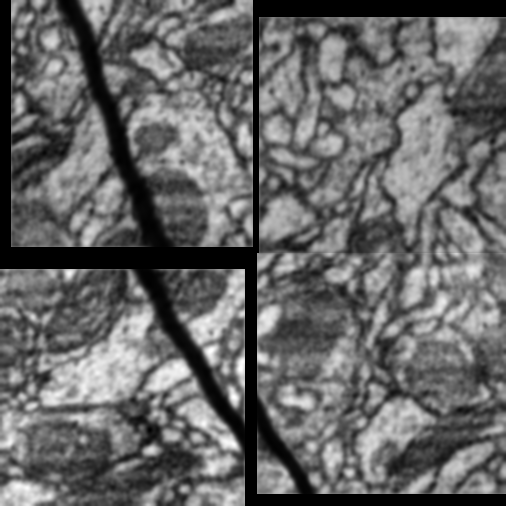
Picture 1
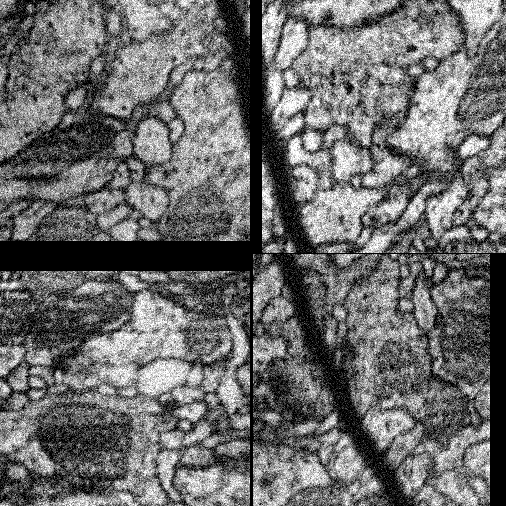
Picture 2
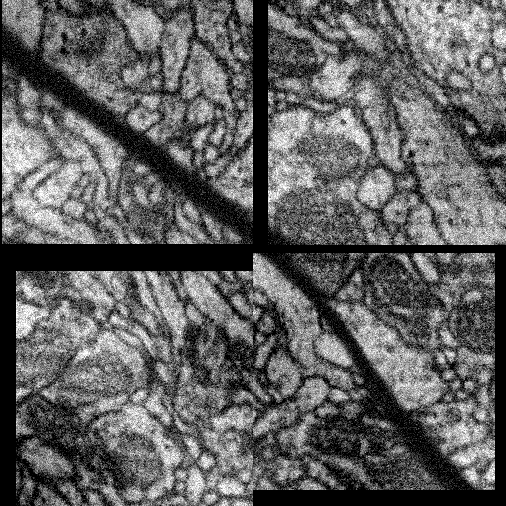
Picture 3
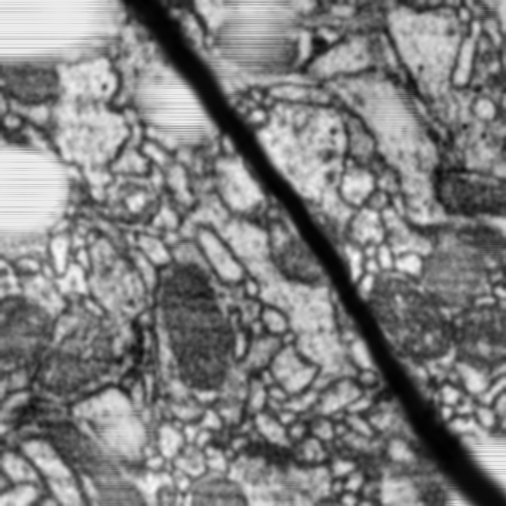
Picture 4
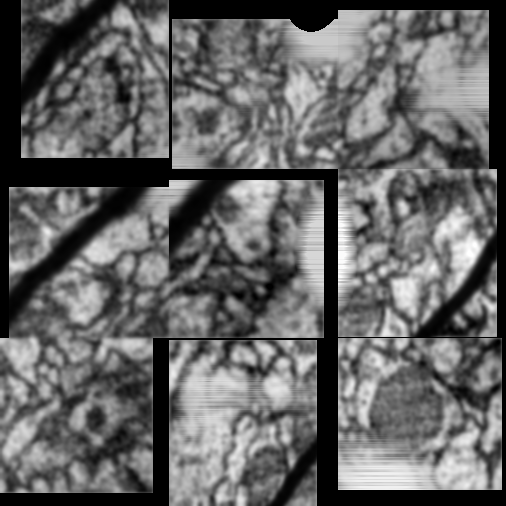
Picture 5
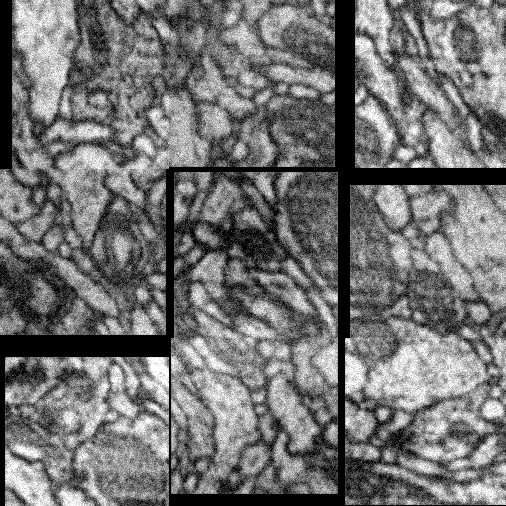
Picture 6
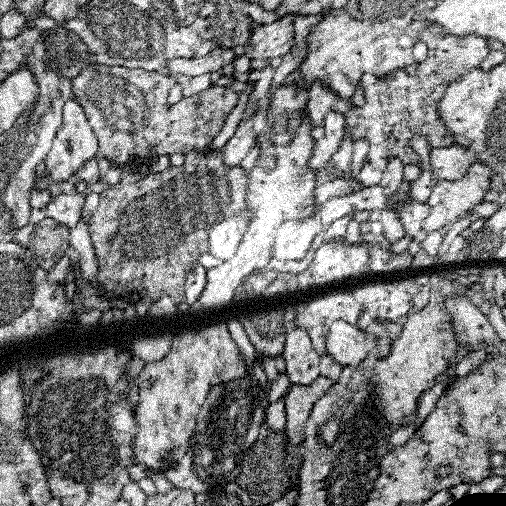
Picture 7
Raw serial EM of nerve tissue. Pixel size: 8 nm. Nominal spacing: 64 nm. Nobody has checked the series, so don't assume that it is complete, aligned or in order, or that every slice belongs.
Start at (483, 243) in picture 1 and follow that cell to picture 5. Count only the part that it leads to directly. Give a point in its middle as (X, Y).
(77, 352)

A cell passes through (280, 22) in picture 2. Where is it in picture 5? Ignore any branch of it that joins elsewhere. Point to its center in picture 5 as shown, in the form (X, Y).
(406, 295)

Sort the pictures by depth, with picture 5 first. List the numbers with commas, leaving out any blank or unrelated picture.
5, 6, 3, 1, 4, 7, 2

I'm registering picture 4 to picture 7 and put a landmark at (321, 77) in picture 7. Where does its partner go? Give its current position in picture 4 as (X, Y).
(100, 151)

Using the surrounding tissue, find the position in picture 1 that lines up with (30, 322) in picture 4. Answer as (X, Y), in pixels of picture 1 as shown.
(501, 337)

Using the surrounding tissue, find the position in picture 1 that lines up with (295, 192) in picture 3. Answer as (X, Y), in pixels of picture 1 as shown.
(184, 175)

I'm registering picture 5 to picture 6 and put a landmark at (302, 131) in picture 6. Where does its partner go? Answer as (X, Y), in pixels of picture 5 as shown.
(355, 325)

